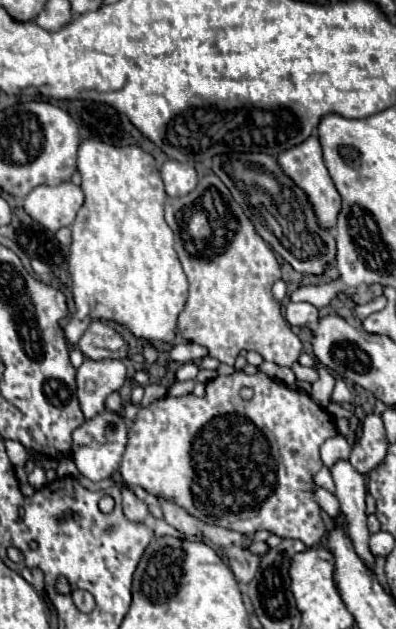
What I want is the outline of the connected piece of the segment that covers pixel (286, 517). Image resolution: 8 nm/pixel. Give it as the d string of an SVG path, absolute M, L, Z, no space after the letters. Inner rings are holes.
M233 373L233 375L219 375L217 379L207 383L207 393L205 397L195 397L195 395L185 395L185 397L163 397L153 401L149 407L139 409L135 421L129 427L129 445L127 451L123 455L121 461L121 477L125 485L139 485L143 487L147 493L155 495L157 499L165 499L171 501L179 507L183 507L187 513L191 513L193 517L197 517L203 523L209 525L221 525L233 531L241 531L241 533L255 533L259 529L267 529L279 537L293 537L293 539L301 539L307 547L317 545L323 535L325 535L325 523L321 517L321 509L319 505L311 499L311 489L313 489L313 475L321 469L319 467L319 447L325 439L335 437L337 429L335 429L335 421L331 415L327 415L325 409L317 407L309 395L299 393L289 389L283 383L273 381L271 377L267 377L265 373L257 373L257 375L245 375L245 373ZM241 387L251 387L253 389L253 399L251 401L243 401L239 395Z

